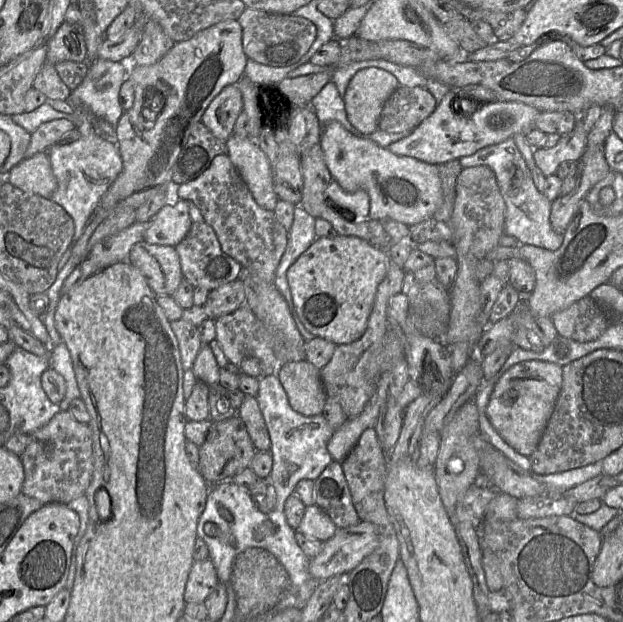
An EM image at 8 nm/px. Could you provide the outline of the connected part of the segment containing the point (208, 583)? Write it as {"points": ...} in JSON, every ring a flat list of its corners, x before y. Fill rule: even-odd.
{"points":[[209,558,194,561,185,585,185,603,204,603,218,582,216,569]]}

